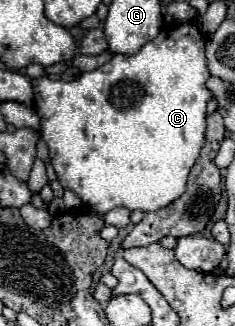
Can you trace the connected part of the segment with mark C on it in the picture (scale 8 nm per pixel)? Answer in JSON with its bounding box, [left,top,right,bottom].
[32,22,212,214]

